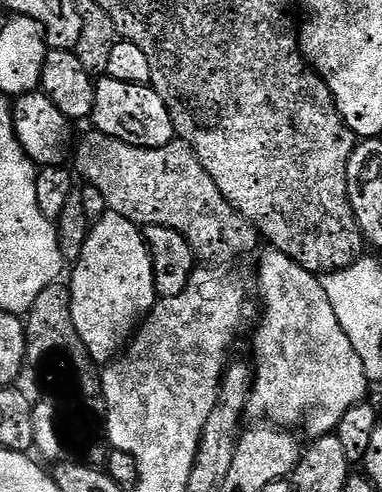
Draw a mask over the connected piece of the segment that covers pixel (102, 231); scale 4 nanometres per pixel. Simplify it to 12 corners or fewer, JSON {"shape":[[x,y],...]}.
{"shape":[[107,211],[69,278],[73,325],[96,364],[157,302],[142,230]]}

